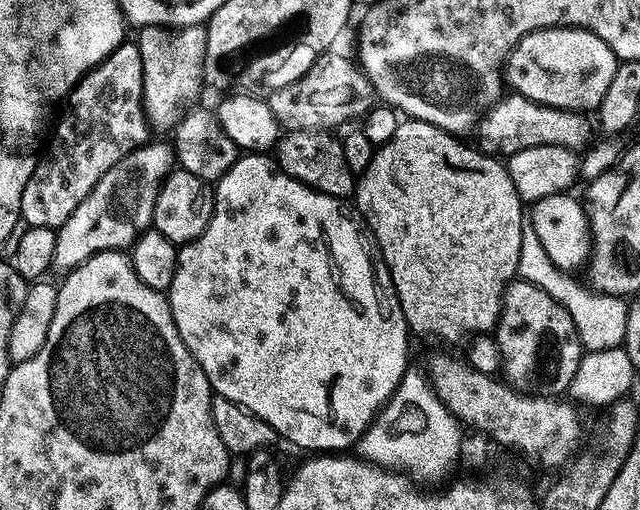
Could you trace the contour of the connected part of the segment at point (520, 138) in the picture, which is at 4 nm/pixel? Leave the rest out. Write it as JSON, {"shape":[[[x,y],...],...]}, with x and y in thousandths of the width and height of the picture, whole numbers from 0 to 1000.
{"shape":[[[806,178],[798,186],[769,210],[761,245],[763,257],[780,275],[781,302],[813,300],[817,292],[841,284],[867,284],[870,290],[911,296],[925,282],[923,237],[916,220],[847,206]]]}

